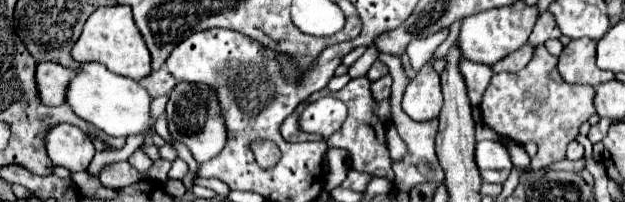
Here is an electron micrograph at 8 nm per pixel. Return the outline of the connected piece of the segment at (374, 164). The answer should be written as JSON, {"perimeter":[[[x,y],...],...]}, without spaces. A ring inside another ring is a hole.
{"perimeter":[[[366,77],[350,79],[350,83],[336,93],[332,93],[330,89],[322,89],[322,91],[313,93],[311,97],[317,100],[317,98],[326,97],[326,95],[332,95],[332,97],[344,101],[344,105],[348,107],[348,117],[346,117],[344,125],[334,135],[328,137],[328,147],[346,149],[350,153],[352,167],[356,171],[370,173],[374,177],[386,177],[392,183],[392,157],[390,157],[388,143],[386,143],[386,127],[380,121],[380,117],[376,115],[378,105],[376,105],[374,97],[370,95],[370,81]]]}

